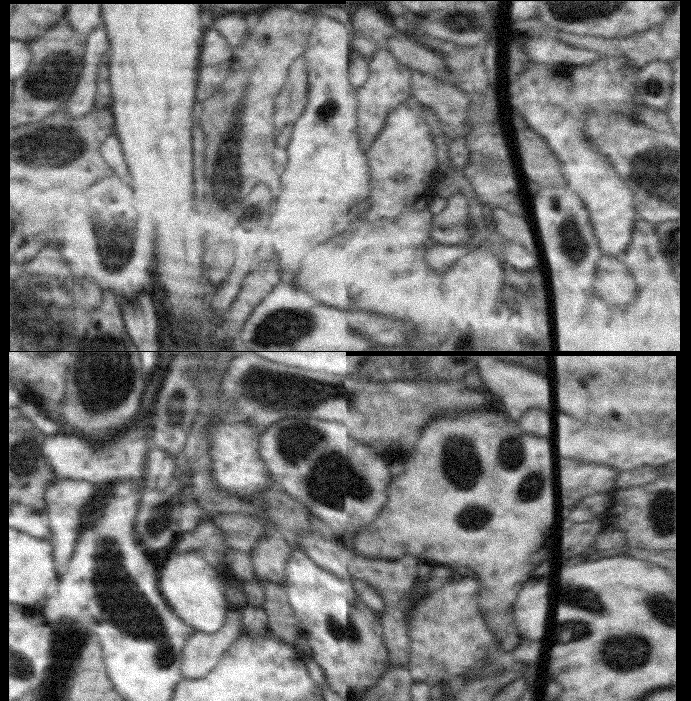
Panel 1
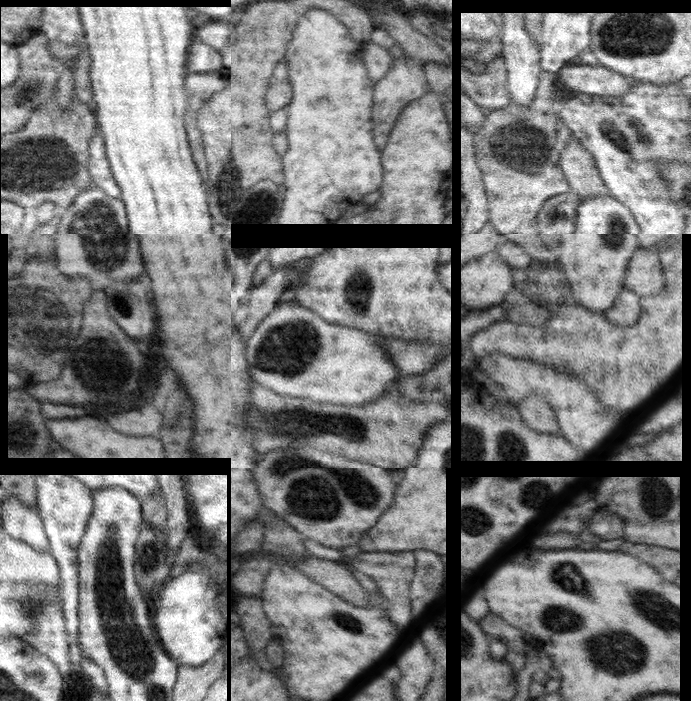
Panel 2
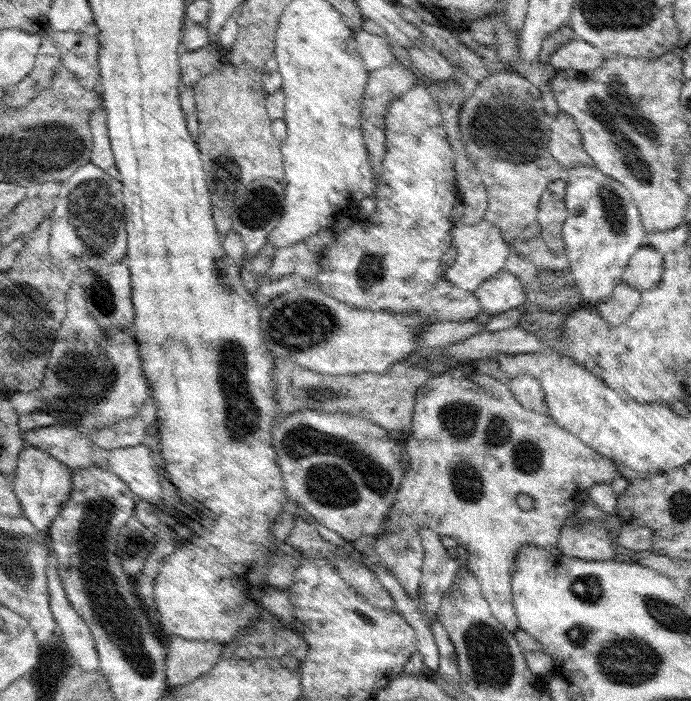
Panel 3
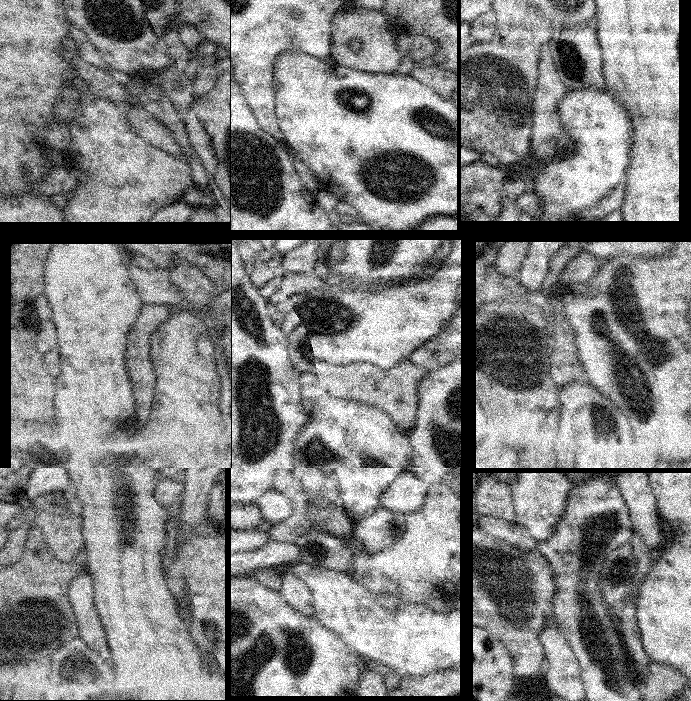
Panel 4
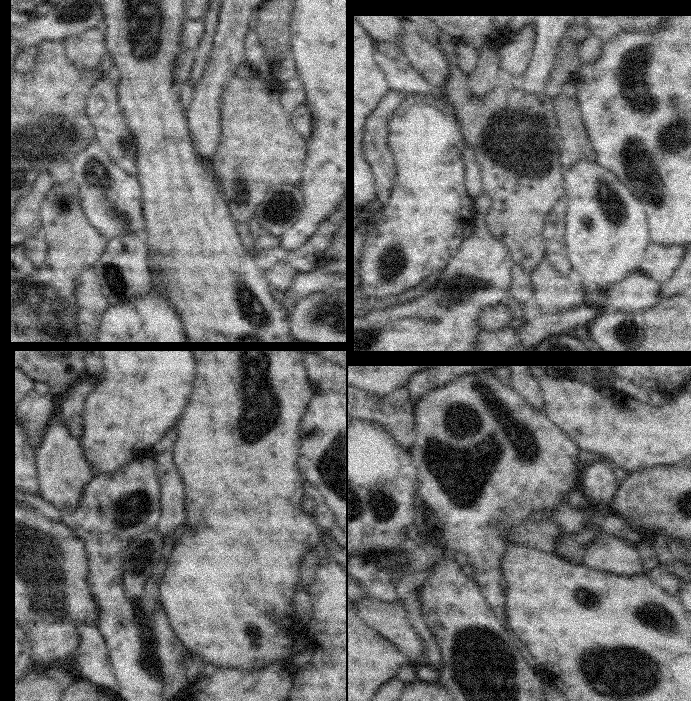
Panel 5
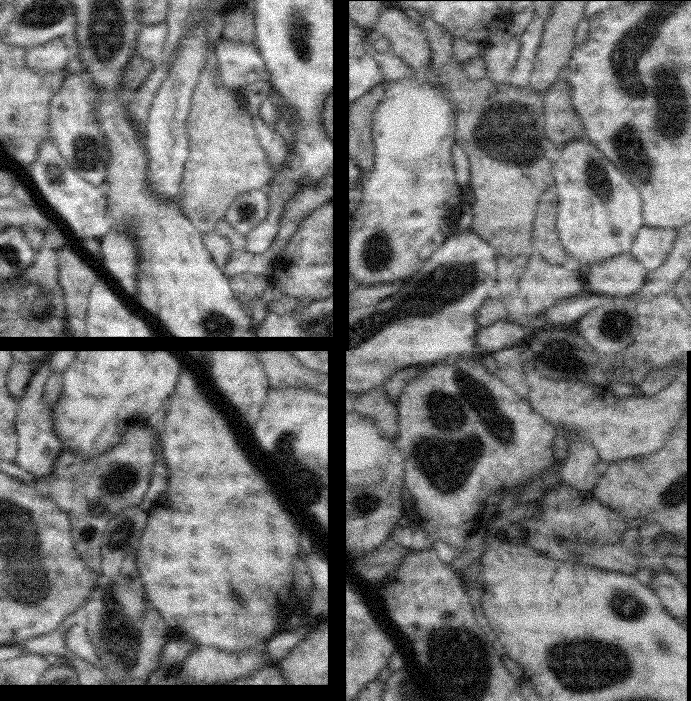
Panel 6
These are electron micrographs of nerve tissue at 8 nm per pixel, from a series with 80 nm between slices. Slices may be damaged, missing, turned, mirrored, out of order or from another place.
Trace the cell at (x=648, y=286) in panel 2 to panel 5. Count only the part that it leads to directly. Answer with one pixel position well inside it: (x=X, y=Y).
(x=638, y=292)

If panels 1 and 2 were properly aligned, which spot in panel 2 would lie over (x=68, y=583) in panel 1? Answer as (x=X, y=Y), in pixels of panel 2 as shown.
(x=77, y=618)

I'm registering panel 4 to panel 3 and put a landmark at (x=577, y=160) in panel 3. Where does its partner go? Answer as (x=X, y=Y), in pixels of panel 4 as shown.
(x=576, y=386)

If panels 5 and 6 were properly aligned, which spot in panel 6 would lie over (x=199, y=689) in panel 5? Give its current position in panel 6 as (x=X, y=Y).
(x=180, y=662)

